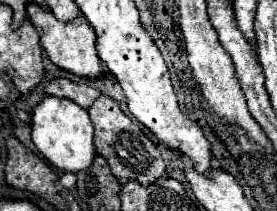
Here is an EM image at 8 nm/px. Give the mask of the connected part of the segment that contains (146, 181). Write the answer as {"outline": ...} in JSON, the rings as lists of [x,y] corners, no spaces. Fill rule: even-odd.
{"outline":[[[100,96],[94,106],[88,110],[90,120],[94,124],[94,144],[96,152],[106,158],[110,172],[124,184],[128,180],[138,182],[140,186],[150,186],[164,174],[164,162],[158,152],[158,148],[152,144],[152,140],[142,132],[138,124],[134,124],[120,108],[118,104],[108,98]]]}

